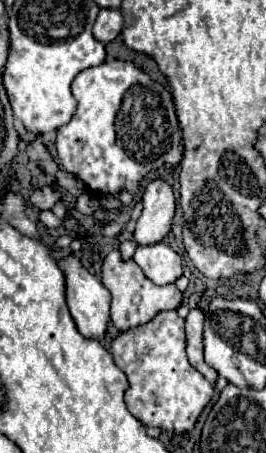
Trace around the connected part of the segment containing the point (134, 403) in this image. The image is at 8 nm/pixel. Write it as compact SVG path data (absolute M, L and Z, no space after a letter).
M176 310L160 312L152 324L144 324L144 328L134 328L132 332L122 332L112 342L110 350L114 364L126 374L130 384L124 392L126 406L144 426L156 426L170 434L190 432L204 406L212 400L212 384L190 366L184 348L184 320L178 318Z

